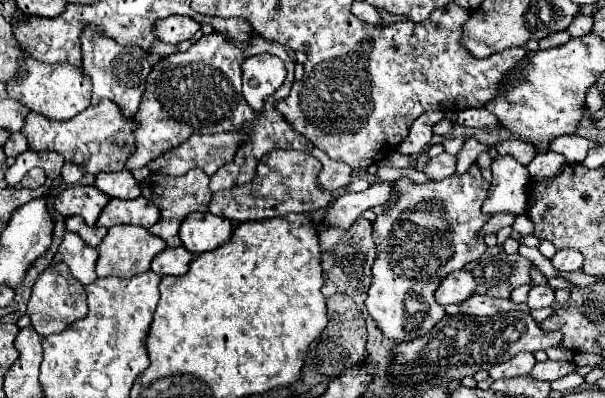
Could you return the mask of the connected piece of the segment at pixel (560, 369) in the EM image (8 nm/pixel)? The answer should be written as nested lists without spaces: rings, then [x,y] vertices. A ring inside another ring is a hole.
[[[546,360],[546,362],[536,362],[534,370],[530,372],[534,378],[538,380],[546,380],[546,382],[552,382],[552,380],[558,380],[566,374],[572,374],[576,372],[576,362],[552,362],[552,360]]]

